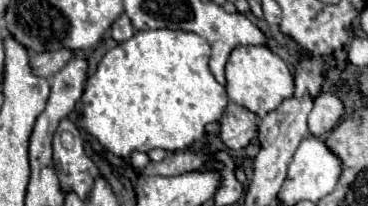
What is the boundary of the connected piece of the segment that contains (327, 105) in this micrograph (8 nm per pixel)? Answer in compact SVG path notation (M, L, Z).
M335 93L319 95L307 119L309 133L323 139L339 123L341 115L343 115L343 103Z

